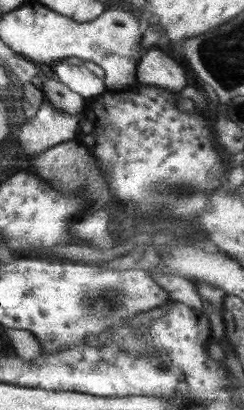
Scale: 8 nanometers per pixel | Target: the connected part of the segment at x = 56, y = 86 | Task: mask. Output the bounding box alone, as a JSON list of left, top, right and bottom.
[36,76,85,114]

